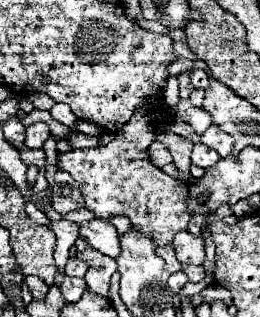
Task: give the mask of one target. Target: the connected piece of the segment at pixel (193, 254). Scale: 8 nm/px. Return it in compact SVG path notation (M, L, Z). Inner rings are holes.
M179 232L173 238L173 248L175 248L177 260L181 264L203 264L205 246L203 246L201 236L193 236L189 232Z

